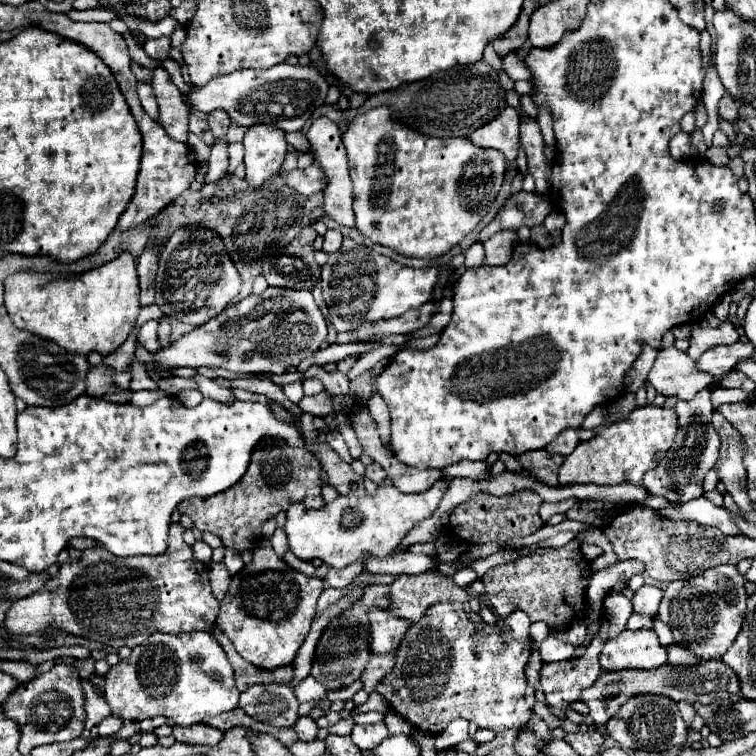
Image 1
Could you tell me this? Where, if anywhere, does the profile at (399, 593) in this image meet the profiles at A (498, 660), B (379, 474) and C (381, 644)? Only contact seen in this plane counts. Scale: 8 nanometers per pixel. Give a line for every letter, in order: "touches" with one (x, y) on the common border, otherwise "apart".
A: touches (437, 603)
B: apart
C: touches (400, 614)

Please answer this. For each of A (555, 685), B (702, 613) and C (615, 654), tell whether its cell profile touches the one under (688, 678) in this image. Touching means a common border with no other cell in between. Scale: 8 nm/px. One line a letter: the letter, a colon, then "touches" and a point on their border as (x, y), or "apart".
A: touches (590, 686)
B: touches (711, 659)
C: touches (636, 668)

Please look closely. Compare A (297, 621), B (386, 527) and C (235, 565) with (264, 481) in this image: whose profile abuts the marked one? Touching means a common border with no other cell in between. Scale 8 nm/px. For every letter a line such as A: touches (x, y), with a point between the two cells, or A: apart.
A: touches (256, 542)
B: touches (305, 507)
C: touches (234, 549)

